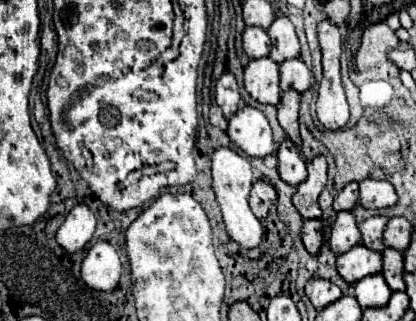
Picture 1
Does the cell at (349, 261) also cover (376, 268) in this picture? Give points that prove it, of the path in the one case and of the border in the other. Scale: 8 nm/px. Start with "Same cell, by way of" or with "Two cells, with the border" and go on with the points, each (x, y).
Same cell, by way of (363, 263)

